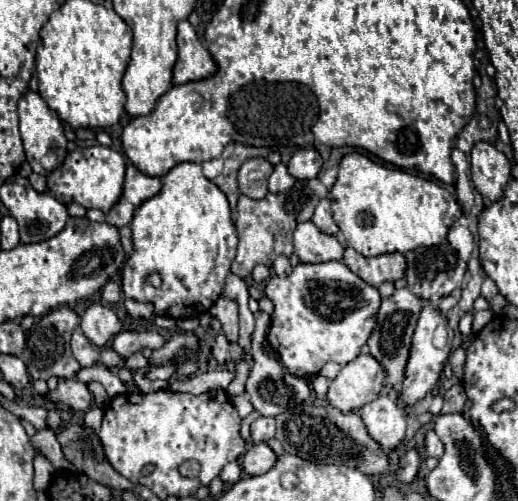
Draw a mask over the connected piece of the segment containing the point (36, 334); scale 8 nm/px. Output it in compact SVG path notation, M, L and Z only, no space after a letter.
M59 307L59 309L53 309L49 311L47 315L43 315L39 321L37 321L37 327L31 331L29 339L27 339L27 347L21 355L23 363L27 365L29 369L29 375L37 381L37 379L43 379L47 381L49 377L59 377L59 379L71 379L79 373L81 365L77 363L77 359L73 357L71 353L71 347L69 347L69 339L71 339L71 333L73 329L77 327L79 323L79 315L67 307Z

